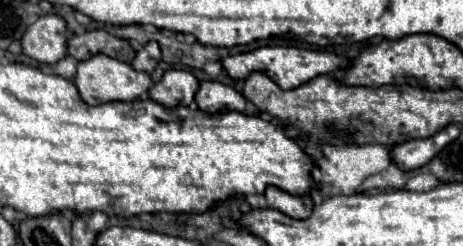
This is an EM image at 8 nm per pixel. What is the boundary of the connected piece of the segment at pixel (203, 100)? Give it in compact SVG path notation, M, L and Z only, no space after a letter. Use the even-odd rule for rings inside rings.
M205 80L205 82L201 82L195 102L203 112L219 114L219 112L231 112L231 110L243 112L247 100L233 86L227 86L227 84L215 82L215 80Z

